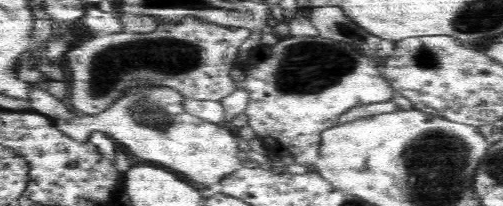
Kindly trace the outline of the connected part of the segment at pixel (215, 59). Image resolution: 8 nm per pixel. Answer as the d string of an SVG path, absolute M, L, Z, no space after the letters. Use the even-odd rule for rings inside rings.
M183 17L177 25L173 23L167 23L167 21L160 21L159 27L153 33L113 33L113 35L107 35L107 33L101 33L97 37L93 37L89 43L83 43L79 47L71 47L71 49L66 53L67 54L67 67L69 67L69 73L71 73L71 97L69 97L69 105L77 111L81 111L81 114L85 115L97 115L101 111L105 111L107 107L111 107L111 103L115 103L117 99L121 100L127 93L128 90L132 88L169 88L173 89L186 100L199 100L199 101L220 101L236 91L236 76L239 72L238 65L238 54L239 47L242 43L251 35L251 32L247 29L237 29L229 27L221 27L209 23L207 21L202 21L197 19L197 17Z

